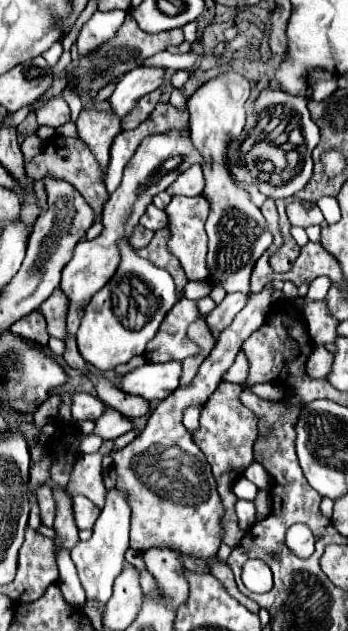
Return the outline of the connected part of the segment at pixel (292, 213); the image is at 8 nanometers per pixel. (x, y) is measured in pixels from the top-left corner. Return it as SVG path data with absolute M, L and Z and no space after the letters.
M295 200L287 206L287 216L293 226L303 226L303 228L313 226L313 224L323 224L323 220L325 220L317 206L313 206L311 210L305 210L299 200Z

